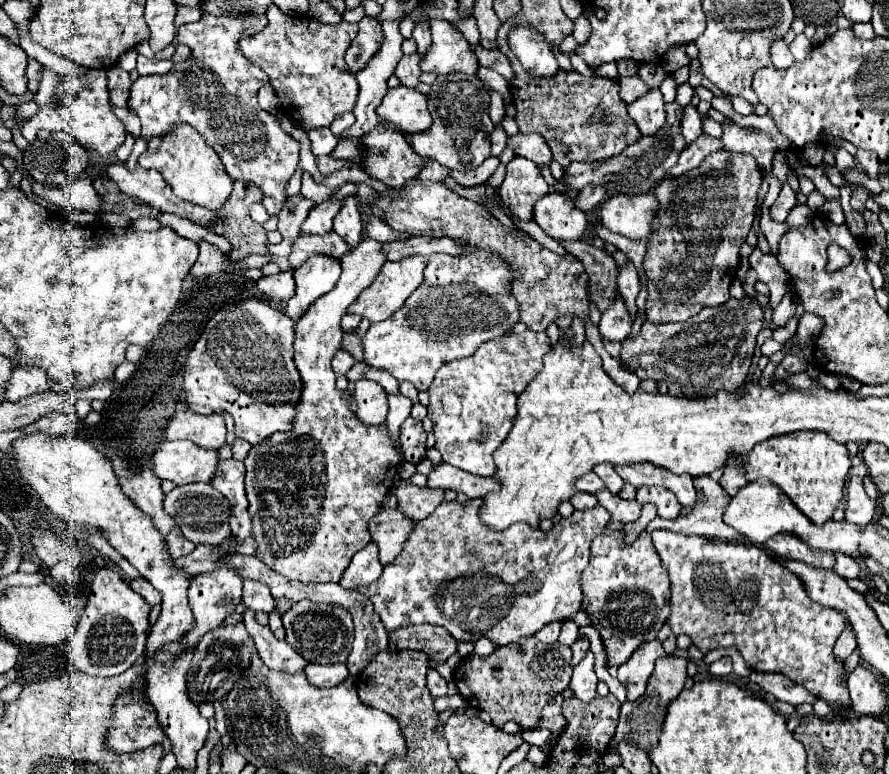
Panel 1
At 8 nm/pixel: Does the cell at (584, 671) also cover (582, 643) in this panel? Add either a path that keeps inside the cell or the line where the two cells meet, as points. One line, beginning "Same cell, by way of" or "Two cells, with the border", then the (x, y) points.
Two cells, with the border (573, 666), (576, 666), (585, 657), (585, 654), (589, 650)

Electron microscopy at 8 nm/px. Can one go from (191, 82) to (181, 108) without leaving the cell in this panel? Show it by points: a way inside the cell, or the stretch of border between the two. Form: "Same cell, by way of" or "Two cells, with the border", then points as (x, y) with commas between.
Same cell, by way of (184, 97)

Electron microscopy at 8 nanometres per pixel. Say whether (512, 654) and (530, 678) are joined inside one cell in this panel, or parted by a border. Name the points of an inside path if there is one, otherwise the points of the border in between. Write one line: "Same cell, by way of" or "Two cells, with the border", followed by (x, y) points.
Same cell, by way of (516, 670)

